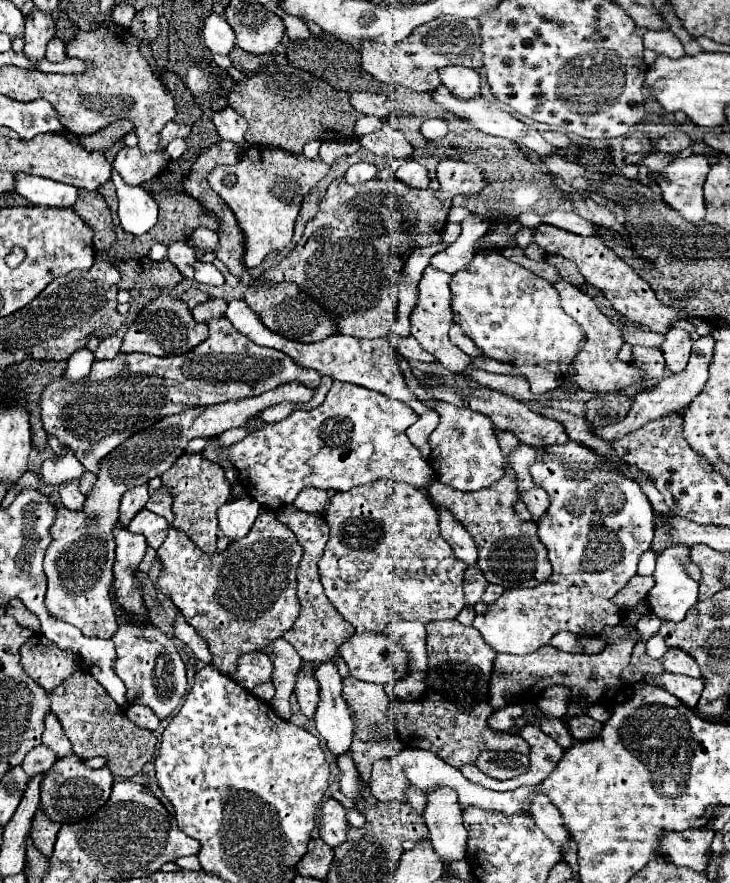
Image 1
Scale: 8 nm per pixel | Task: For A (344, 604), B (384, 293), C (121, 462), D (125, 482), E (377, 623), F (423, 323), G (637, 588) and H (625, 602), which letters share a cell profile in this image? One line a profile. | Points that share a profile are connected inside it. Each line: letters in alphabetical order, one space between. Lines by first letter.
A E
B
C D
F
G H

